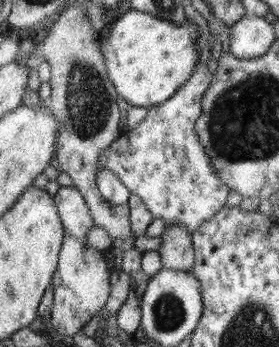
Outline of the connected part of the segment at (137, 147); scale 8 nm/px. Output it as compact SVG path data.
M197 38L197 65L192 76L168 100L147 108L147 116L135 128L122 130L116 140L99 156L99 168L111 170L126 185L126 188L142 199L151 215L162 218L166 225L182 225L192 234L205 220L214 216L227 204L229 188L216 176L203 144L195 131L195 122L200 116L201 100L210 87L213 73L199 61L204 46Z

